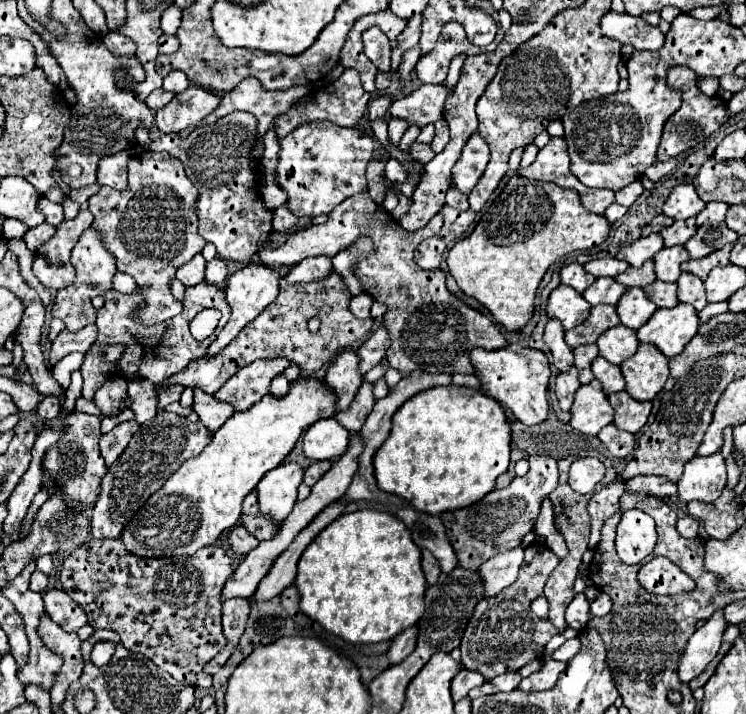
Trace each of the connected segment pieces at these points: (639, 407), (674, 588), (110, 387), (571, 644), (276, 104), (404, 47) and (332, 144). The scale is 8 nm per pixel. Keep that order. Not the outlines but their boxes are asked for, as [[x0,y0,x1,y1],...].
[[609,390,651,434],[639,556,696,595],[93,377,127,416],[553,636,581,662],[201,78,309,138],[391,16,422,70],[277,122,371,216]]

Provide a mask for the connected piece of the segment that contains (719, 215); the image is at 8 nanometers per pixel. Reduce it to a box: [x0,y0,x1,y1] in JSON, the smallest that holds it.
[697,202,727,226]

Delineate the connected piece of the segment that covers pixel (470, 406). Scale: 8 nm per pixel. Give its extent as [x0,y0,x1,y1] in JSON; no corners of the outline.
[373,384,511,514]

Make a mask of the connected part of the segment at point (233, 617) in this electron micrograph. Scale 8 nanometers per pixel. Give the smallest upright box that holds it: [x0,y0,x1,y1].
[203,598,251,674]

